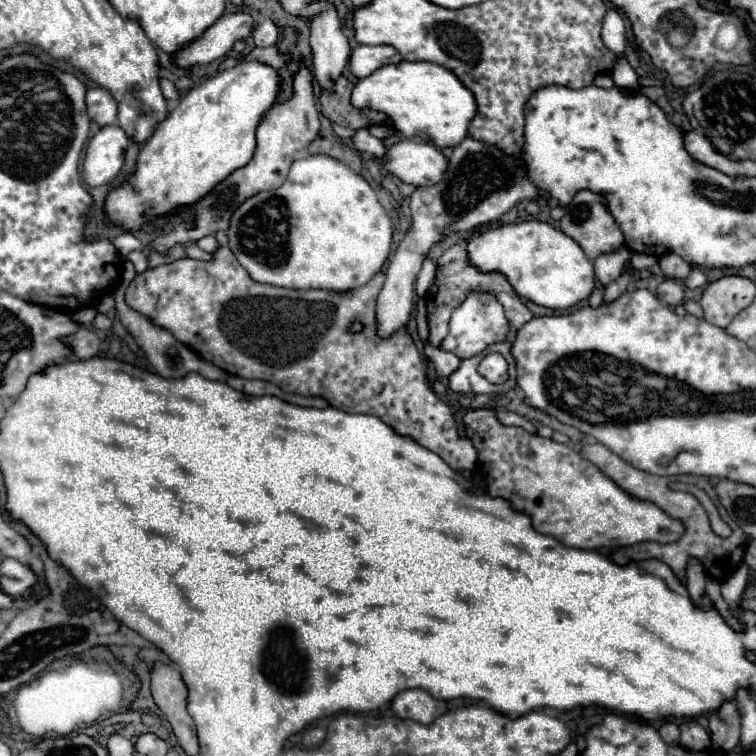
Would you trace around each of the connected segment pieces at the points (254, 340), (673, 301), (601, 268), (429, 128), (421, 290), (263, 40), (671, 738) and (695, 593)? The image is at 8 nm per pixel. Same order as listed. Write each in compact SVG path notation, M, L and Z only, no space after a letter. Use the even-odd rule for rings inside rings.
M221 231L215 235L219 239L219 249L213 253L213 261L181 259L169 265L159 265L137 275L125 293L127 305L145 315L153 325L163 327L183 345L191 347L205 361L217 365L229 375L243 379L263 379L275 383L287 393L315 395L327 399L333 407L347 413L367 413L383 419L397 433L413 437L417 443L437 453L451 469L471 471L477 463L477 451L471 439L459 435L453 411L435 395L427 377L427 359L415 347L409 329L401 327L391 337L377 335L375 303L377 295L385 283L385 275L377 273L367 285L351 291L325 291L325 289L285 289L275 285L263 285L249 277L245 267L237 261L233 251L227 247L227 235ZM353 319L361 319L365 329L361 333L351 333L349 325Z
M665 279L665 281L659 285L659 289L657 289L657 297L659 297L659 301L665 303L665 305L671 305L671 307L681 305L681 303L683 303L683 297L685 297L683 285L677 283L677 281L673 281L673 279Z
M625 245L619 251L613 251L611 255L599 255L599 259L593 261L599 283L601 285L613 283L625 271L625 265L629 259L631 259L631 251Z
M401 61L381 67L355 85L351 103L355 107L387 113L403 137L419 137L439 149L455 147L467 137L467 127L477 115L475 97L459 77L449 69L427 61Z
M427 259L423 263L423 269L421 269L421 273L417 277L417 283L415 283L415 291L417 291L419 297L423 297L429 291L433 279L435 279L435 263L431 259Z
M265 19L265 21L259 23L259 25L255 27L255 31L253 31L255 45L257 45L257 47L269 47L269 45L277 43L279 31L281 31L279 25L275 25L271 19Z
M663 723L659 735L667 745L679 745L679 727L675 723Z
M691 557L691 559L689 559L689 565L687 565L685 587L687 587L687 591L689 591L689 595L691 595L691 599L693 599L695 603L699 603L701 595L705 593L705 579L707 579L707 575L705 575L699 559Z

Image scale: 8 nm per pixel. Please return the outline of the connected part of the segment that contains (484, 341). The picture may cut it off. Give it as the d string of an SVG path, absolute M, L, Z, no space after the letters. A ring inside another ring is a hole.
M469 291L465 301L453 311L449 321L449 333L441 341L439 349L455 353L459 359L469 359L479 355L483 349L487 349L491 343L501 343L507 339L509 333L509 321L503 313L503 305L497 301L493 293L483 291Z

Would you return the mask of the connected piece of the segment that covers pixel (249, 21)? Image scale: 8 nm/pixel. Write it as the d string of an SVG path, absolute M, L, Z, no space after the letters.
M245 11L239 13L227 13L195 47L187 47L187 51L179 51L175 55L175 61L179 67L191 67L197 63L211 63L215 59L225 57L231 49L233 43L239 39L247 39L253 31L253 17Z

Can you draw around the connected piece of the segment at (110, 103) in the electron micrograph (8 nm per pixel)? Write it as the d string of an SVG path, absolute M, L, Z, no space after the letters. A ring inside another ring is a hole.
M101 87L89 89L85 95L85 103L87 103L87 115L93 123L97 123L101 127L117 123L117 103Z

